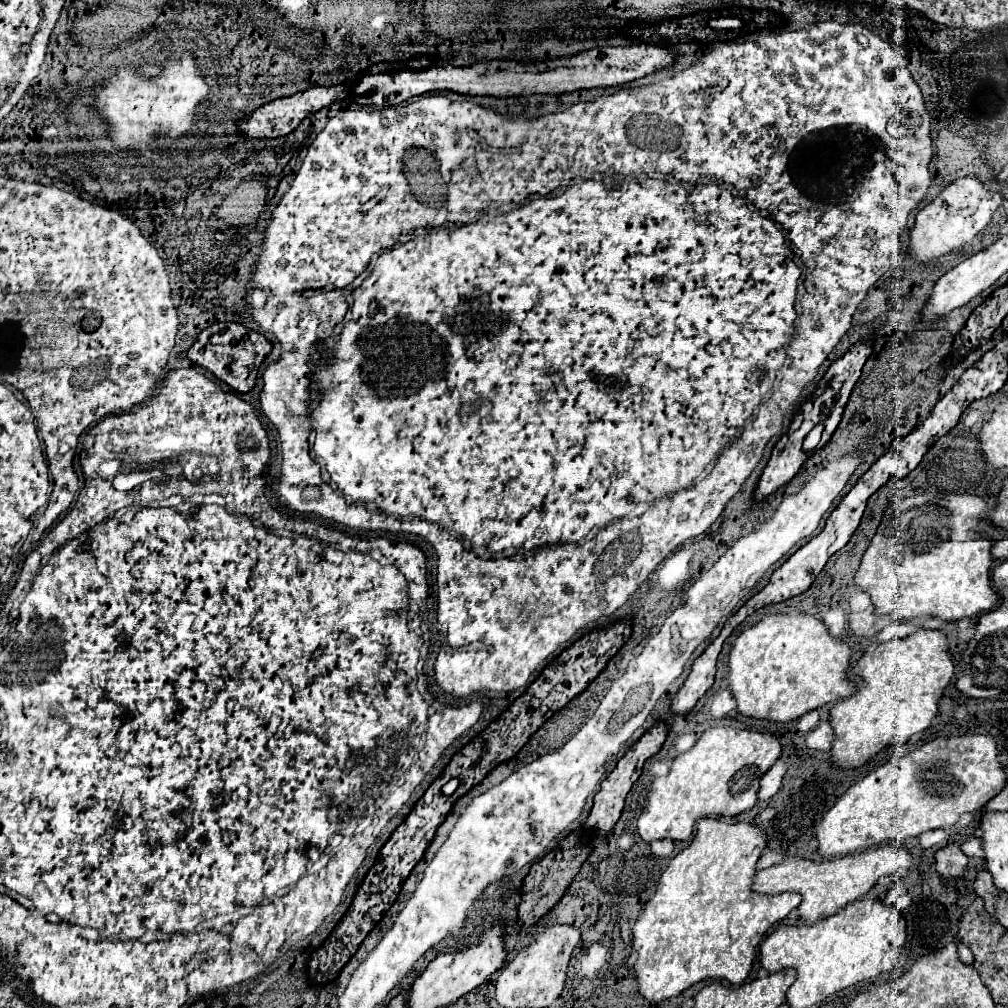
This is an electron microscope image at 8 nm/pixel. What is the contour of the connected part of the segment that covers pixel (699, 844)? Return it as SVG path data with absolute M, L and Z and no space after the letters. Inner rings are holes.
M704 817L698 821L692 843L670 861L670 865L658 879L656 895L646 903L632 929L634 949L638 951L638 961L634 965L638 991L646 999L658 1003L682 993L702 979L726 979L732 985L744 983L744 979L752 971L756 949L764 941L770 927L782 921L802 901L800 893L766 895L752 891L756 863L764 849L766 833L754 823L734 821L726 817Z

